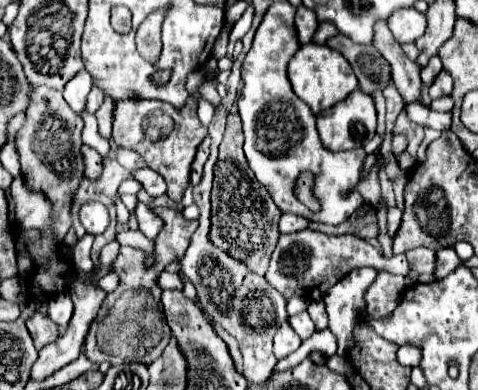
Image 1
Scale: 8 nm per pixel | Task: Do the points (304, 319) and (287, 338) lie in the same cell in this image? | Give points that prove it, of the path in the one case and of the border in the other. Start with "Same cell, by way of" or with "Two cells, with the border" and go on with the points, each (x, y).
Two cells, with the border (289, 320), (292, 329), (296, 331), (296, 333), (300, 336), (300, 339), (303, 340)

